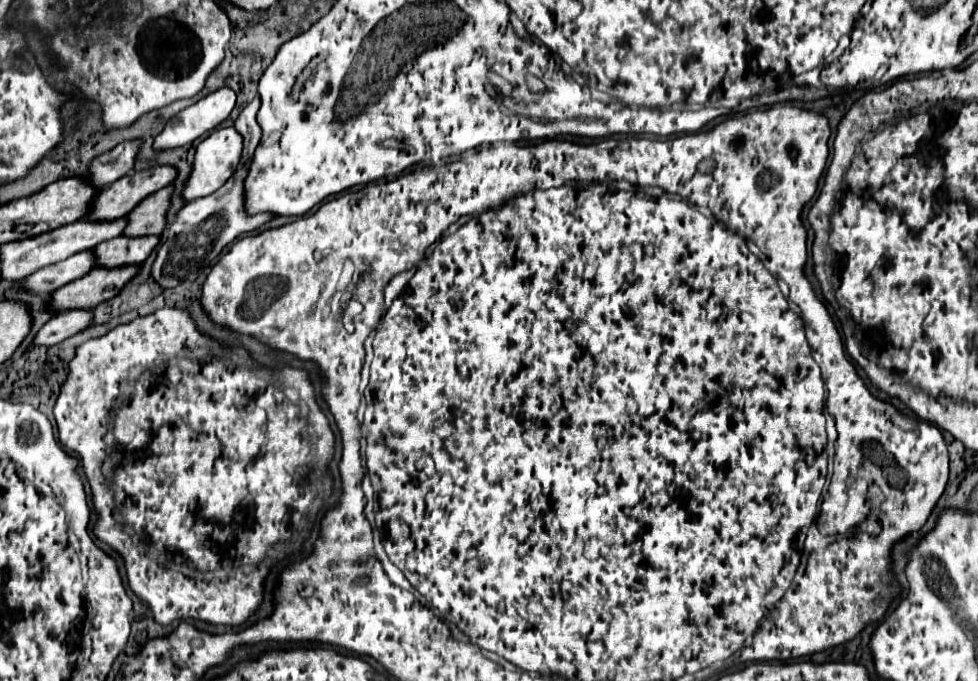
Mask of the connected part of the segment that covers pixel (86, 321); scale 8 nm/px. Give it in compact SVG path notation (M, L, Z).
M69 310L69 312L63 312L63 314L55 314L55 318L51 318L51 320L37 332L37 336L33 338L33 344L31 344L29 348L33 348L33 346L45 346L45 348L55 346L55 344L63 342L65 338L75 336L77 332L85 330L85 328L91 324L91 318L93 318L93 312L91 312L91 310Z

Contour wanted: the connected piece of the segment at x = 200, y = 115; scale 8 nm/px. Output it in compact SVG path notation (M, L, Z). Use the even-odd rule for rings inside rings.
M227 86L217 92L201 98L193 106L175 114L155 138L153 150L169 150L195 142L205 132L217 128L223 120L229 118L235 106L235 92Z

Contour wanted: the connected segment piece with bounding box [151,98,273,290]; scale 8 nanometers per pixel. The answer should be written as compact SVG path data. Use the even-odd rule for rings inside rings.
M259 98L249 102L241 110L239 118L235 120L235 130L243 136L243 154L239 160L239 170L235 170L235 174L219 190L215 190L215 194L209 194L205 198L199 198L195 202L185 204L177 212L173 224L169 226L167 240L161 244L157 258L151 266L151 276L163 290L175 288L185 280L189 280L189 282L197 280L203 274L203 270L209 268L233 240L237 240L243 232L253 232L255 228L263 226L265 222L269 222L273 218L271 214L257 214L257 216L245 214L243 180L247 176L249 162L251 162L253 152L255 152L259 138L261 138L261 128L255 120L257 110L259 110ZM195 232L197 232L197 236L195 236Z

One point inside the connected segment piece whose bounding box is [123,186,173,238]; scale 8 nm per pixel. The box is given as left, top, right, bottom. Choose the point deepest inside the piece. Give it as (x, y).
(148, 219)

